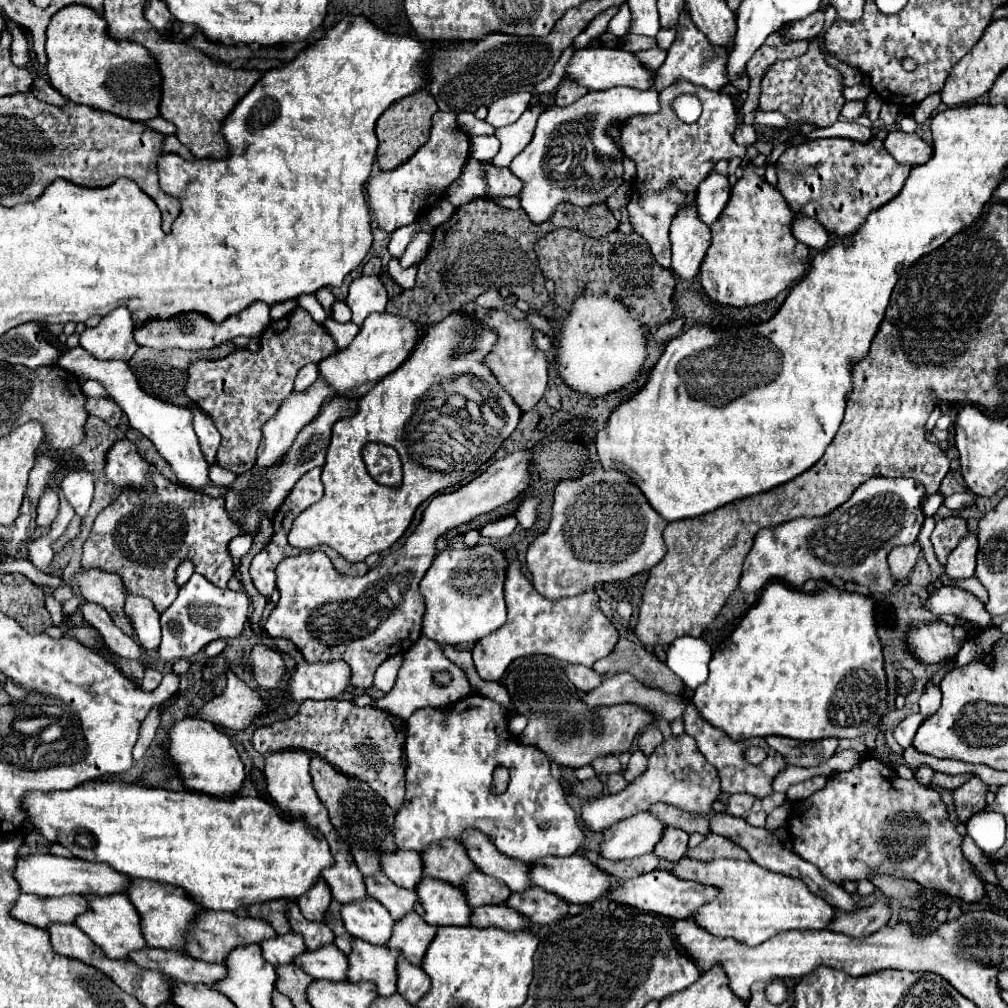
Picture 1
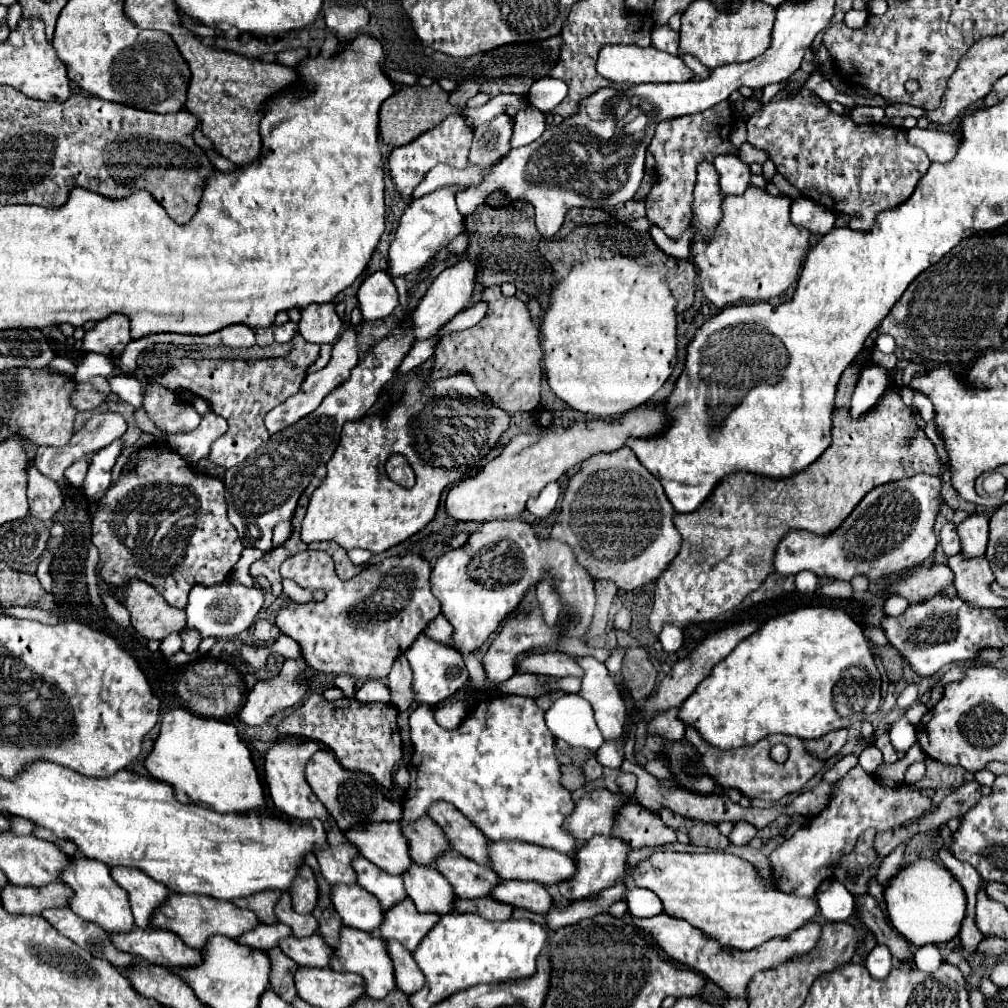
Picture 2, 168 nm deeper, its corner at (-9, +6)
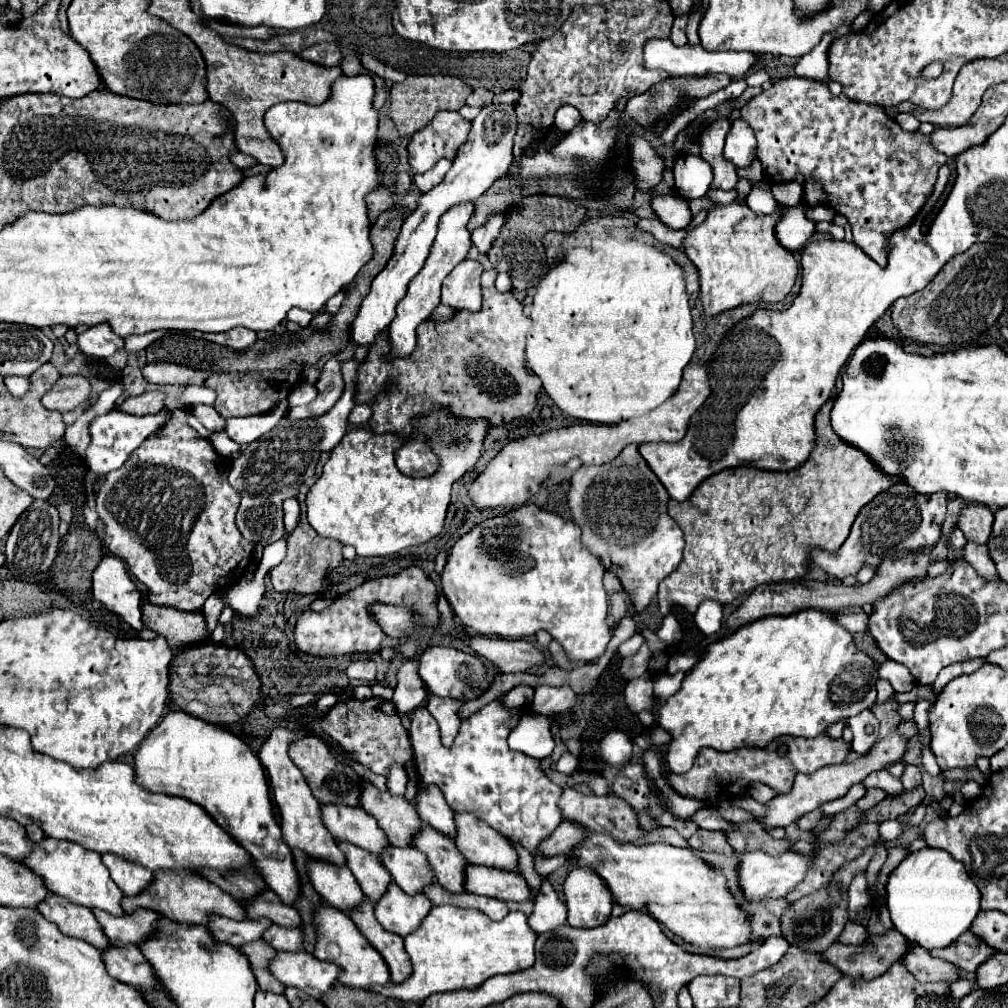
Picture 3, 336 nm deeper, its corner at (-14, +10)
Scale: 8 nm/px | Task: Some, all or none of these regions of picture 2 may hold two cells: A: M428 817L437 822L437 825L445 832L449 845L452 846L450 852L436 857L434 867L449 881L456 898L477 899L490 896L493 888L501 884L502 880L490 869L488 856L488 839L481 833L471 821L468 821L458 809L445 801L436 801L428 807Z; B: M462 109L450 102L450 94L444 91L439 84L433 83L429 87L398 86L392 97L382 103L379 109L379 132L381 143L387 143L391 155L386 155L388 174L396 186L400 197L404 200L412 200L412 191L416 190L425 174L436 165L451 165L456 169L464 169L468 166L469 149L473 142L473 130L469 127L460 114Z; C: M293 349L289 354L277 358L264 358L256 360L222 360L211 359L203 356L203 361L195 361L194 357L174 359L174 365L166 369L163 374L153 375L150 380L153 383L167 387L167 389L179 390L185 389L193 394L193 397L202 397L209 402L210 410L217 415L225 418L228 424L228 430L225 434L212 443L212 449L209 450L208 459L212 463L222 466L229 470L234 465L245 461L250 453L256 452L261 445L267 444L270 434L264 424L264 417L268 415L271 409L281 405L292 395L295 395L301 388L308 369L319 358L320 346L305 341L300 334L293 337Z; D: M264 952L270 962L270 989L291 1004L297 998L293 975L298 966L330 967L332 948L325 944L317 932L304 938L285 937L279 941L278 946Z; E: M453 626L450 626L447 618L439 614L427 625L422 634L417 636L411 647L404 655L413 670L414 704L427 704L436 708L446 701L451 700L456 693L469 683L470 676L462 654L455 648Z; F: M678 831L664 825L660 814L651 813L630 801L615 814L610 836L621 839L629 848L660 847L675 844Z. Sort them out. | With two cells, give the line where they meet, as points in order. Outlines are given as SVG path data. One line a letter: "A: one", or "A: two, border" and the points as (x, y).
A: two, border (451, 851), (456, 850), (462, 856), (466, 856), (479, 864), (489, 866)
B: two, border (459, 114), (448, 114), (406, 144), (390, 149)
C: one
D: two, border (278, 945), (288, 956), (297, 966)
E: two, border (422, 634), (424, 633), (430, 638), (454, 648)
F: one

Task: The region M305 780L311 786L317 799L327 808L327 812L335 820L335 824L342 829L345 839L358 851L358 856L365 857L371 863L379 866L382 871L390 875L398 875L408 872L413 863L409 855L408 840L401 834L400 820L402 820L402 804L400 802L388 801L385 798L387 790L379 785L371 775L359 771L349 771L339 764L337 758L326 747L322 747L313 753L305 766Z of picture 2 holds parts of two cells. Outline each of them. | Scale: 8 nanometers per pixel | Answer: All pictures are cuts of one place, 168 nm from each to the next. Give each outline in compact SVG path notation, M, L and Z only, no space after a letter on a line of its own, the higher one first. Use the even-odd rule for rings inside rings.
M322 747L313 753L305 766L305 780L311 786L317 799L327 808L327 812L335 820L335 824L342 830L354 828L354 825L379 823L379 822L400 822L402 820L402 804L400 802L388 801L385 798L387 790L379 785L371 775L359 771L349 771L339 764L337 758L326 747Z
M379 822L354 825L342 832L348 843L357 849L358 856L365 857L390 875L401 876L413 863L401 827L400 822Z

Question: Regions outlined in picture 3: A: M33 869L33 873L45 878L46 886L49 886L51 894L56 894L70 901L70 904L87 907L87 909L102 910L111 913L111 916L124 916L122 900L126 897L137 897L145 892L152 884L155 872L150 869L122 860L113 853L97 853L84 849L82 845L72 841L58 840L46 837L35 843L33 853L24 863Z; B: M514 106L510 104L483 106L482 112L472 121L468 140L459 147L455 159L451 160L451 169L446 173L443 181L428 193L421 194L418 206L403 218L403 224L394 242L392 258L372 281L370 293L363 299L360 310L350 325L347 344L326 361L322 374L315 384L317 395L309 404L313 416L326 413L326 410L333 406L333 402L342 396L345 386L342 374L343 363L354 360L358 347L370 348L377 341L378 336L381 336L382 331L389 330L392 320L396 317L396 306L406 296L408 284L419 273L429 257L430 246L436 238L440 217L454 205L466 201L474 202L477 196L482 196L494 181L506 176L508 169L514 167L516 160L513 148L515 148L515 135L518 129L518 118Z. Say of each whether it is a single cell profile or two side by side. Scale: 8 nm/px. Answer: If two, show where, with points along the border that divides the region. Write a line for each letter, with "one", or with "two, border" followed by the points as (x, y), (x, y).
A: two, border (102, 855), (101, 860), (107, 868), (109, 876), (125, 895)
B: one

